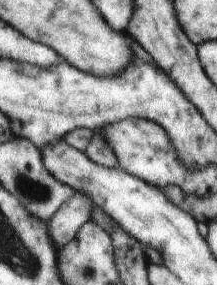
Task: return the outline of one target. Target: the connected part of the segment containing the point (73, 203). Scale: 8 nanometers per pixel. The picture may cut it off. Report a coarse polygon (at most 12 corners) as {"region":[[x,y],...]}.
{"region":[[76,192],[46,222],[56,250],[90,222],[92,198]]}

